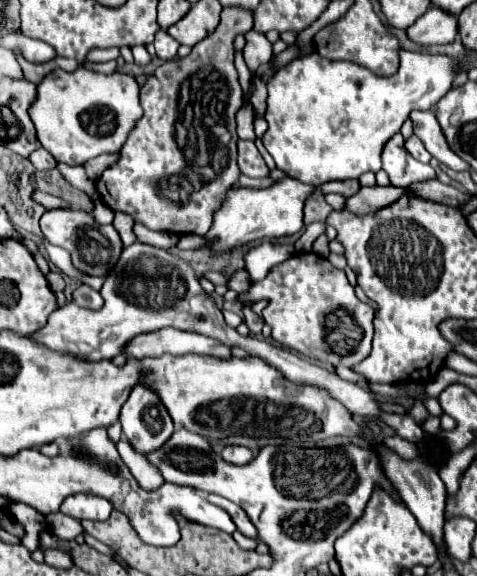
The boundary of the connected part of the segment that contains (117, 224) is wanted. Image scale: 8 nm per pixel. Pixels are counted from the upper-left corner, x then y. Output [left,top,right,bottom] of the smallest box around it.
[113,211,137,247]

